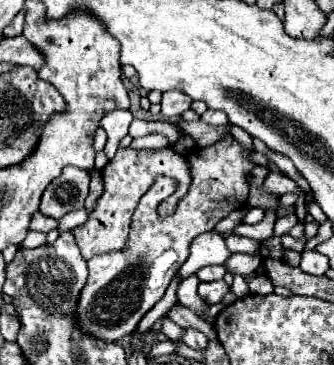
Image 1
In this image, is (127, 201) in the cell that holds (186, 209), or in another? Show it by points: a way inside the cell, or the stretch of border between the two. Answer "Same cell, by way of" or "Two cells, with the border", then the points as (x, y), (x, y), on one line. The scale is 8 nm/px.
Two cells, with the border (159, 216), (165, 217), (173, 214), (179, 200), (186, 196), (189, 191), (192, 177), (190, 175), (190, 165), (186, 157)

